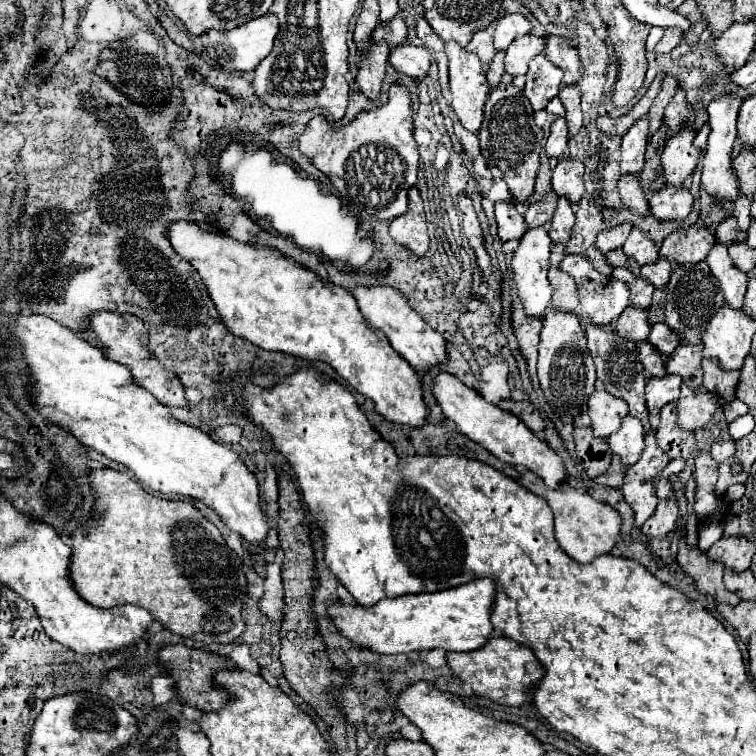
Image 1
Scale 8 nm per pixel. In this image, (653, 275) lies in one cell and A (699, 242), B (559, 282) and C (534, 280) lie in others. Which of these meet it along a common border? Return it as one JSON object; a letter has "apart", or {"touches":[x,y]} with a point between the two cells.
{"A":{"touches":[667,259]},"B":"apart","C":"apart"}

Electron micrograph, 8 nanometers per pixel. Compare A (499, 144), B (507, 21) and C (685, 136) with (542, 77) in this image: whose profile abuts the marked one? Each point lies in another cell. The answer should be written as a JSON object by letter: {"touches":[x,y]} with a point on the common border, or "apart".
{"A":{"touches":[528,100]},"B":"apart","C":"apart"}

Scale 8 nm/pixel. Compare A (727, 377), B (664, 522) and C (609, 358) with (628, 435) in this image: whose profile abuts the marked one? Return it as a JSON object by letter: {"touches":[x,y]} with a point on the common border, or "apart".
{"A":"apart","B":"apart","C":{"touches":[636,417]}}

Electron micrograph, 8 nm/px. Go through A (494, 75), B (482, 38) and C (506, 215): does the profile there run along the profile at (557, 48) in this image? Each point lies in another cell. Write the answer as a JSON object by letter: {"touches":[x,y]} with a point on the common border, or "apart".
{"A":"apart","B":"apart","C":"apart"}

